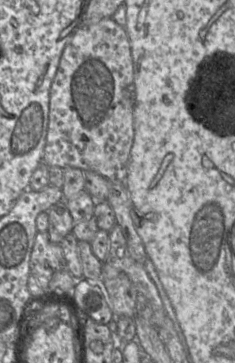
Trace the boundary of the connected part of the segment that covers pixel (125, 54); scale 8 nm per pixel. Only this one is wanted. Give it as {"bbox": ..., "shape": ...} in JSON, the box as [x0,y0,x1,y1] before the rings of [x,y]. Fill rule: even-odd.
{"bbox":[43,17,135,182],"shape":[[[111,17],[81,20],[63,49],[50,87],[49,124],[43,161],[48,167],[93,171],[111,182],[124,182],[134,142],[135,84],[133,58],[126,29]]]}

